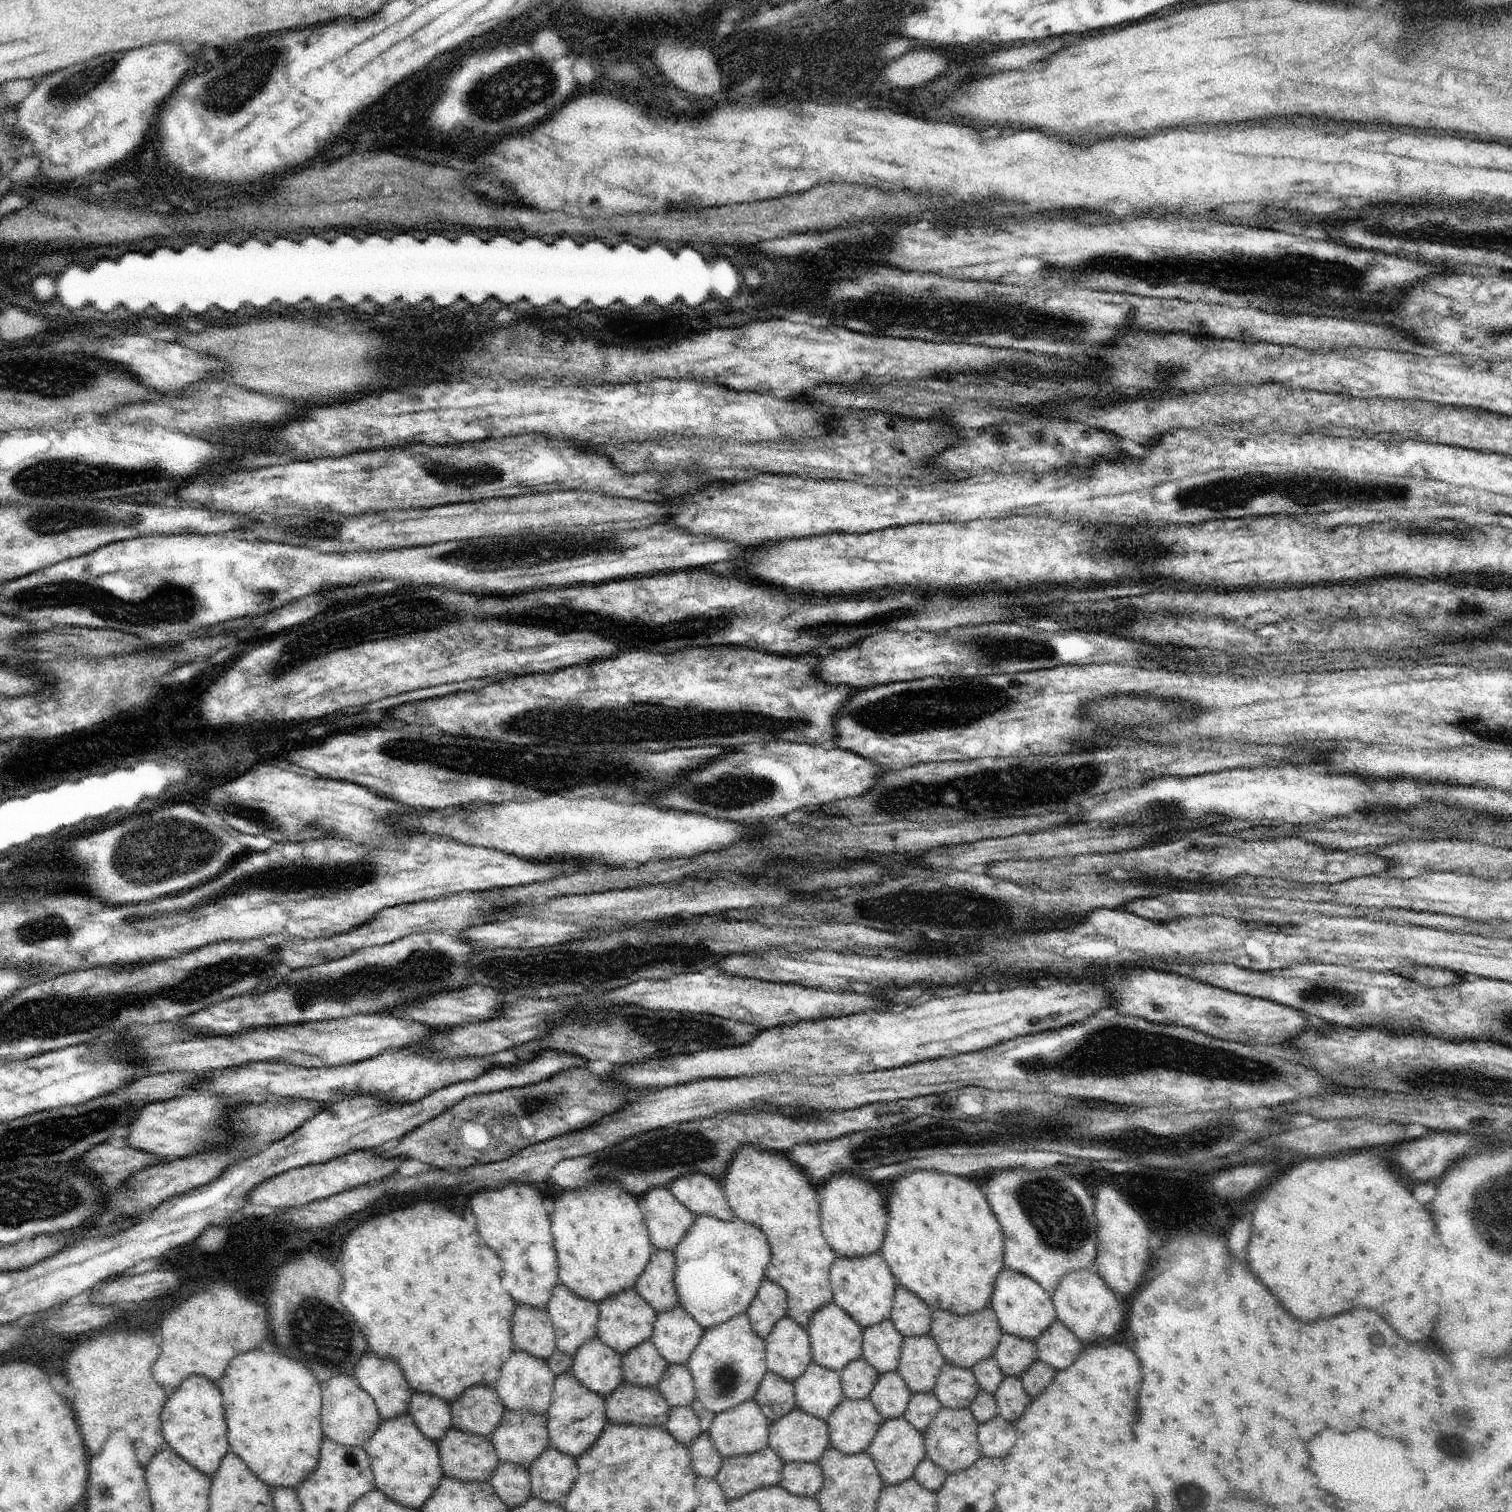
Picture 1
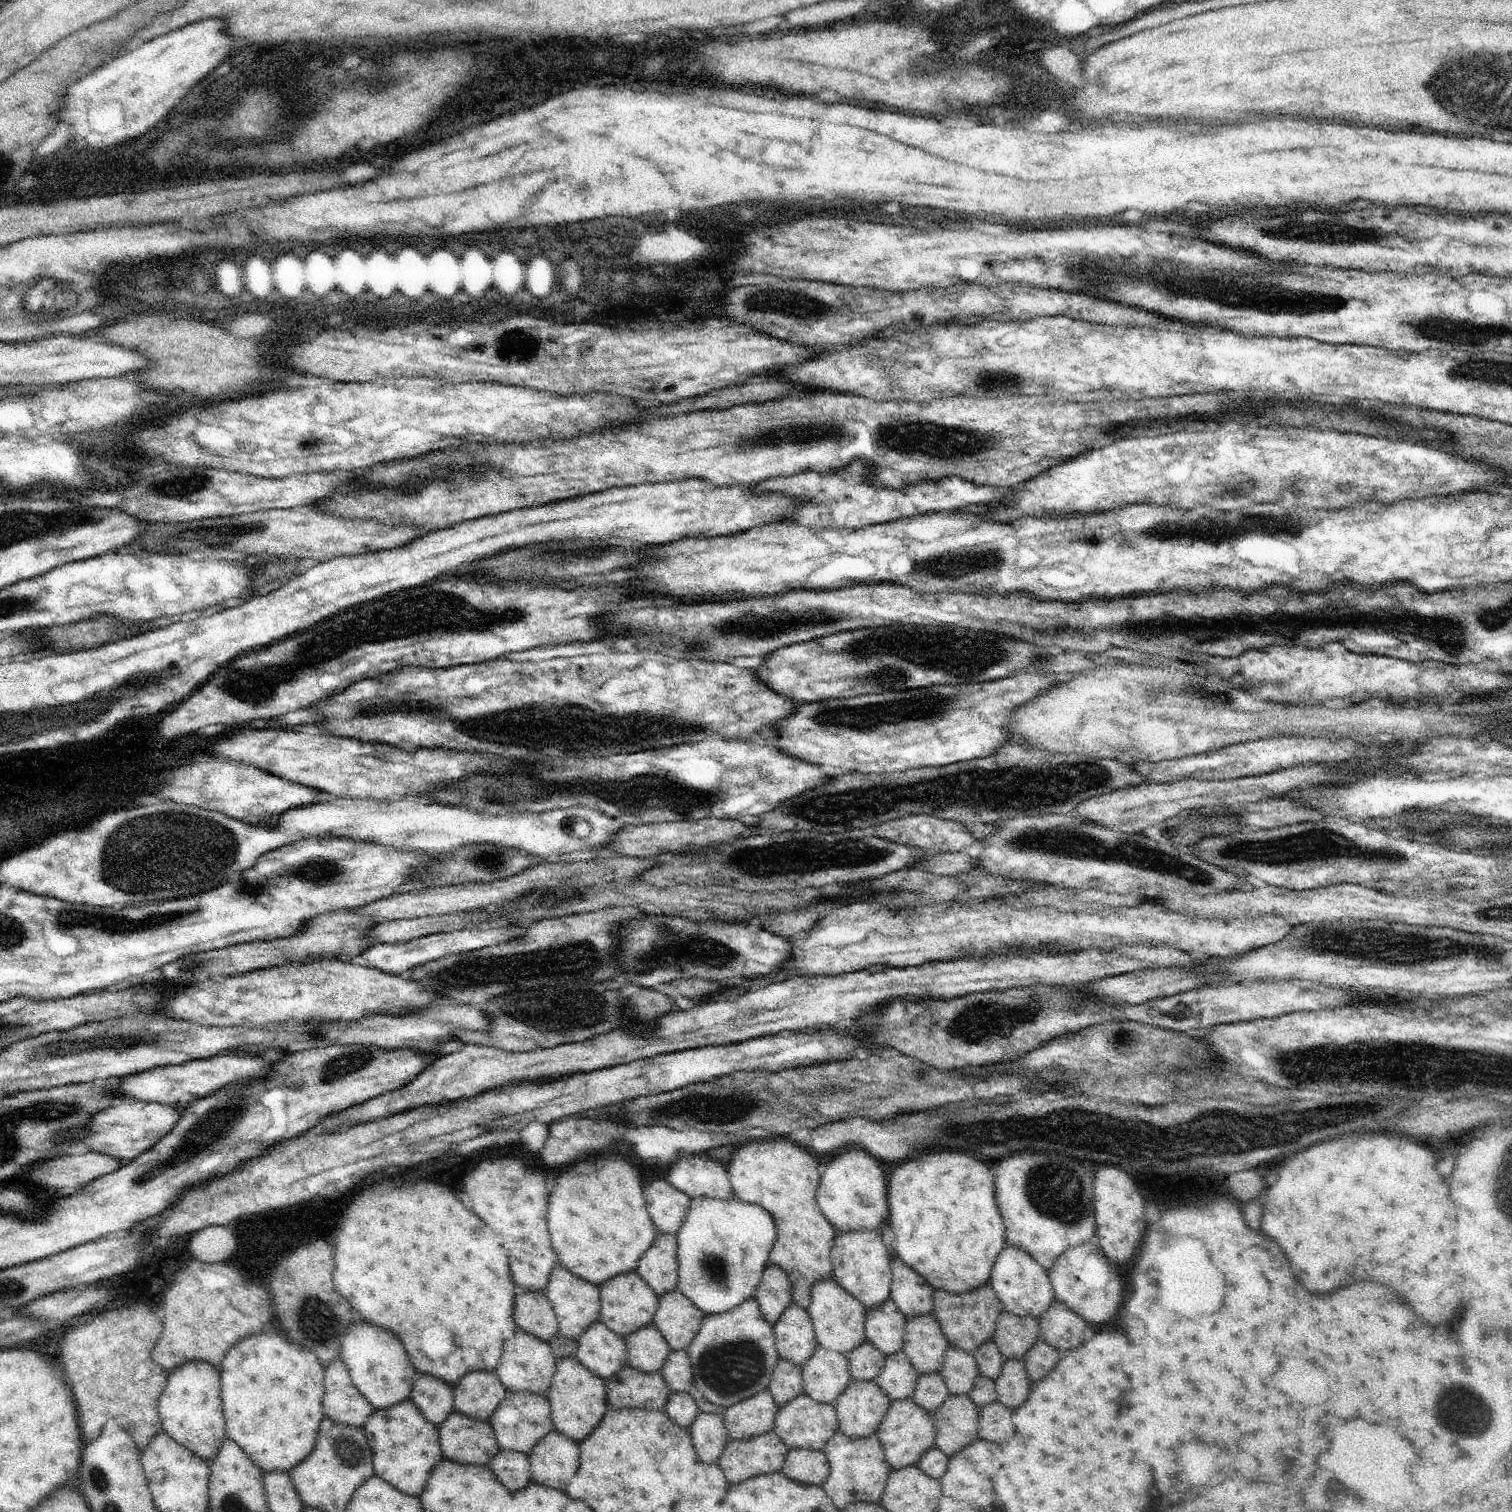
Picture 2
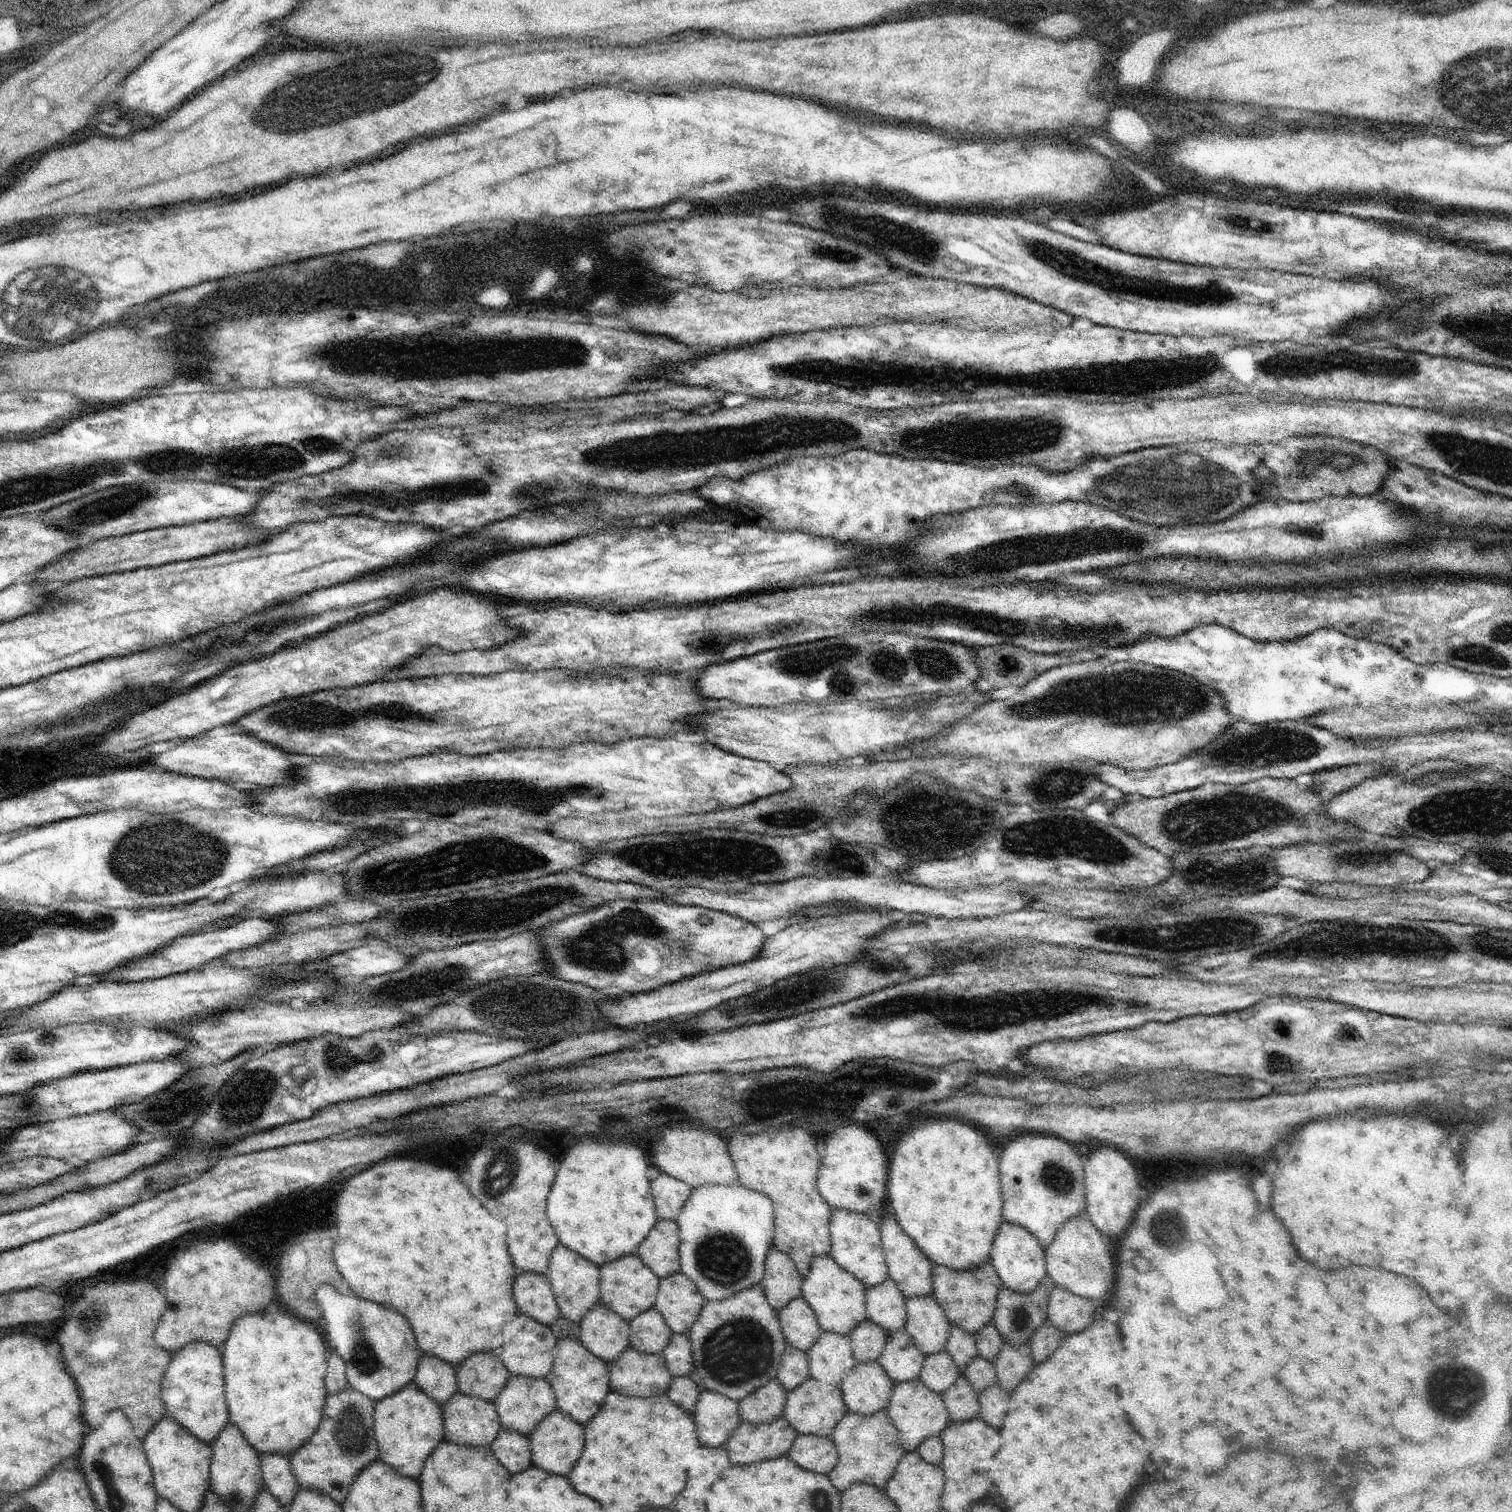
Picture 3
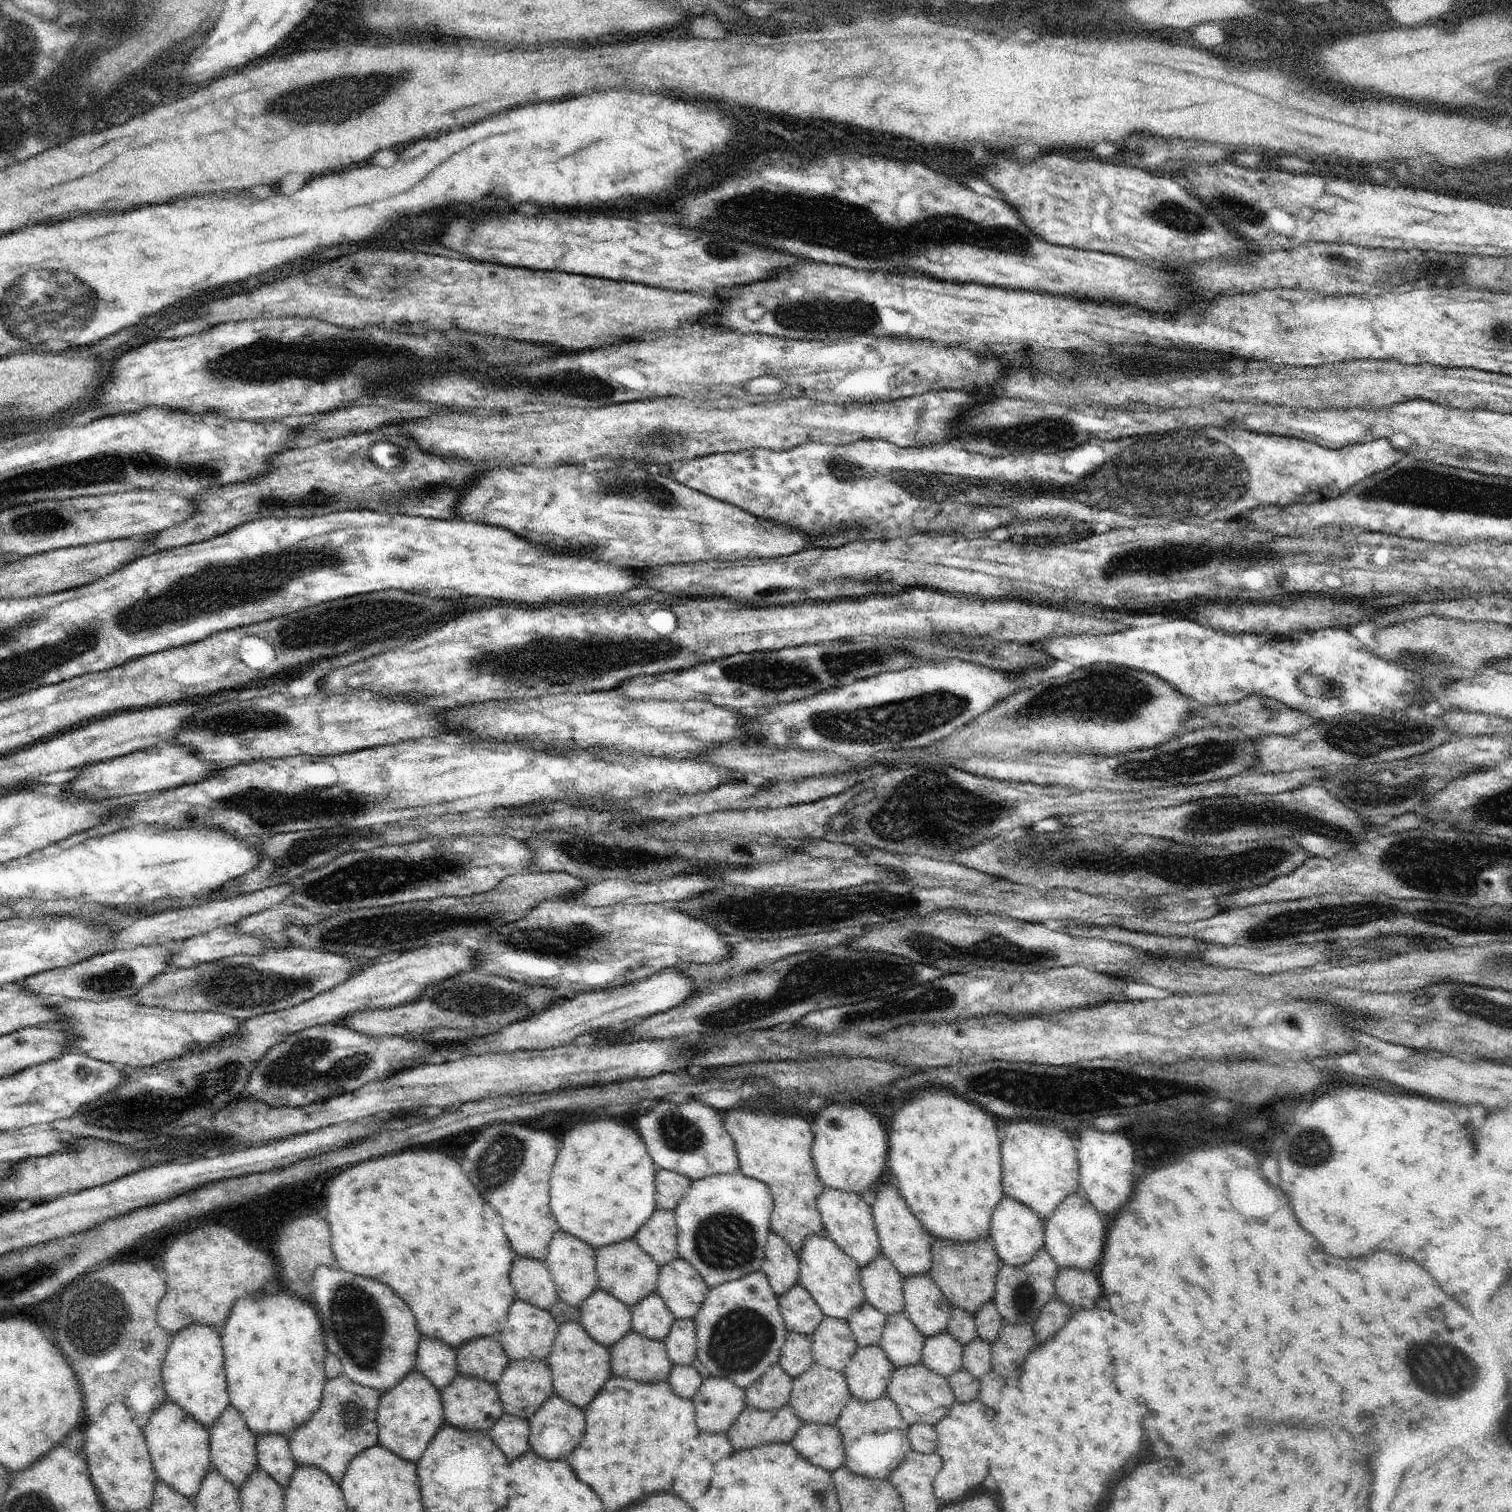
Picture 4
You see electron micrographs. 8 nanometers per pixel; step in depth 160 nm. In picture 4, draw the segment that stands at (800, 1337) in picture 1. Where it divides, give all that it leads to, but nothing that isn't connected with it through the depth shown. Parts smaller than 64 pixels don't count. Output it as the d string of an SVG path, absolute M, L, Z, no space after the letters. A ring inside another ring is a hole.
M799 1282L779 1296L779 1307L788 1332L810 1336L825 1317L818 1303Z

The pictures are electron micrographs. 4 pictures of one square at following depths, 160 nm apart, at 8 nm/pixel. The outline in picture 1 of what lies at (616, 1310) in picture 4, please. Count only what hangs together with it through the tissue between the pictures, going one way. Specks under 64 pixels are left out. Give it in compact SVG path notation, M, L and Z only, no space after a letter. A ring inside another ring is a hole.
M592 1338L576 1352L571 1372L590 1392L608 1398L625 1380L622 1358L600 1338Z

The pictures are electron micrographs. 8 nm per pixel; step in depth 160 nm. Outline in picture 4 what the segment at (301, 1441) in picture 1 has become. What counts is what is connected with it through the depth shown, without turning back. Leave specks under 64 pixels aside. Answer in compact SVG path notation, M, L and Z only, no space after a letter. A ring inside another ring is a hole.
M286 1289L278 1294L262 1292L256 1296L244 1296L236 1306L232 1306L232 1314L220 1328L220 1333L230 1404L242 1412L244 1420L248 1420L248 1428L256 1436L295 1431L312 1418L320 1406L328 1381L325 1358L329 1350L318 1312L308 1298L301 1299Z

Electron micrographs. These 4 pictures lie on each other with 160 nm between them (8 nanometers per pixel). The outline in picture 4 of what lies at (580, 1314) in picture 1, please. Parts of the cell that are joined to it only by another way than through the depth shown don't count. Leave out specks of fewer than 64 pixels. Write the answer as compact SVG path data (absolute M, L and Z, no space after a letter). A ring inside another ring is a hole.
M562 1229L559 1230L560 1232L551 1238L544 1262L546 1262L549 1273L555 1282L560 1300L576 1307L585 1298L588 1298L589 1294L599 1288L599 1276L596 1272L597 1250L588 1246L586 1242L578 1240L576 1236L562 1232Z

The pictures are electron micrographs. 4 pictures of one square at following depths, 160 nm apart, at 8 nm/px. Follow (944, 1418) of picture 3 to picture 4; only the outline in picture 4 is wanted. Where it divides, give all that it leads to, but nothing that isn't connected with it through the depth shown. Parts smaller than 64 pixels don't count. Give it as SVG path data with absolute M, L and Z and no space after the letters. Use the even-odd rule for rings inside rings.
M922 1361L892 1371L885 1395L897 1404L904 1422L907 1422L910 1427L916 1423L936 1426L937 1422L948 1414L955 1401L955 1394L948 1379L930 1370Z

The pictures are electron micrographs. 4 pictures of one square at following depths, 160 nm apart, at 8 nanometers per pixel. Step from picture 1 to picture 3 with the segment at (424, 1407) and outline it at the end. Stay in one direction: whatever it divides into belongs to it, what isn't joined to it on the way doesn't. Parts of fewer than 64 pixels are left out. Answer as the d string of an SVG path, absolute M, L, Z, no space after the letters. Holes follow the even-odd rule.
M428 1354L420 1358L413 1380L436 1402L445 1403L459 1390L456 1370L452 1368L452 1364Z

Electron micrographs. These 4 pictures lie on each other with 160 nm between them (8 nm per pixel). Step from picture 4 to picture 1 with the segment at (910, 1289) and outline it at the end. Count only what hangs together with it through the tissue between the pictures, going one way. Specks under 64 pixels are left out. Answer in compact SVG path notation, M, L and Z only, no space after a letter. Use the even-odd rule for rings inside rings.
M926 1334L905 1338L897 1372L912 1394L934 1393L944 1364L944 1356L940 1354L934 1338L931 1334Z

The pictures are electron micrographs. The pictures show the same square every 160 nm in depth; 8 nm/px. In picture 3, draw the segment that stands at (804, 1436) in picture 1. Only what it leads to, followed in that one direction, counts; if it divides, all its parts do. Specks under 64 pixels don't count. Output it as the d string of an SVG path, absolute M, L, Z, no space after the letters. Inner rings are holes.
M808 1377L800 1386L787 1394L783 1417L792 1425L798 1435L815 1434L821 1437L831 1436L836 1423L848 1412L843 1401L841 1387Z

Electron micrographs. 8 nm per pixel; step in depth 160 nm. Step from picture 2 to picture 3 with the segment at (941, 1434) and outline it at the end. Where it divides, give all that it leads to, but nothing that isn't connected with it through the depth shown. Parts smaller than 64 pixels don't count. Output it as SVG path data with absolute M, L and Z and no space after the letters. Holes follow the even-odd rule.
M960 1374L956 1382L953 1382L942 1395L949 1410L950 1422L959 1423L980 1417L979 1394L963 1374Z

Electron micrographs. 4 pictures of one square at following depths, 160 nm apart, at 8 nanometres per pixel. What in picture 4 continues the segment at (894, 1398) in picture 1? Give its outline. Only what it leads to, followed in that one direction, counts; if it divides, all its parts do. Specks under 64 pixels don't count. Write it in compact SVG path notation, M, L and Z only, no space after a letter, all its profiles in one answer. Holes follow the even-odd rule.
M904 1308L886 1317L879 1345L897 1369L921 1361L924 1341L925 1336L914 1326Z

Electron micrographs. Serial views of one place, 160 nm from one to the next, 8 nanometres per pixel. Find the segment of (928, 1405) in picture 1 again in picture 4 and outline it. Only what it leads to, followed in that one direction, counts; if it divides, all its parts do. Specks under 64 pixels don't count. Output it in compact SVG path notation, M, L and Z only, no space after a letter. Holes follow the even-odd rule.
M946 1330L926 1337L921 1361L948 1378L962 1368L963 1346Z

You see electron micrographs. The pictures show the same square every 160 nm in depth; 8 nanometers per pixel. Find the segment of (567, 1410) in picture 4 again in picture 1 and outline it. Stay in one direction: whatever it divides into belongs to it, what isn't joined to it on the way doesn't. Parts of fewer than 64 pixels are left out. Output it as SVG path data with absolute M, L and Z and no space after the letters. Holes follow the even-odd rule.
M549 1447L528 1467L531 1477L531 1494L546 1502L562 1500L578 1476L576 1458Z

